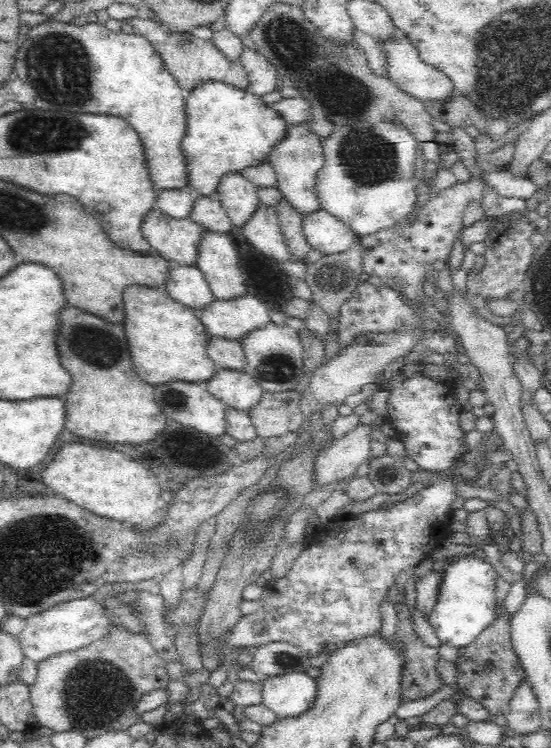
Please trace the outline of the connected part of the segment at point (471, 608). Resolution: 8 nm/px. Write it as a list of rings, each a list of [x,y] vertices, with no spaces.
[[[463,556],[446,567],[444,584],[436,606],[428,615],[441,644],[452,648],[464,648],[474,642],[496,618],[496,570],[490,563],[472,556]]]

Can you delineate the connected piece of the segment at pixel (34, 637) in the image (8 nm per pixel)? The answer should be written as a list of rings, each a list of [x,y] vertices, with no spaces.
[[[91,597],[69,602],[66,605],[58,605],[56,608],[46,612],[32,615],[26,619],[23,631],[18,635],[19,645],[24,658],[30,658],[39,663],[44,658],[68,652],[76,647],[84,646],[98,638],[108,626],[108,617],[103,603],[98,603]]]

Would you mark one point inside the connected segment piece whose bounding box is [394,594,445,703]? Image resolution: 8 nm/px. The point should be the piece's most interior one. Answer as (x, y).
(421, 679)

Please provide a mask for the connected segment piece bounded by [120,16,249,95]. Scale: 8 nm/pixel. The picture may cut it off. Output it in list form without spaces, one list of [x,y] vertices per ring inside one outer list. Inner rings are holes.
[[[144,16],[128,18],[128,20],[122,20],[120,24],[122,25],[120,32],[144,37],[152,43],[154,50],[162,57],[170,74],[174,75],[180,89],[185,94],[191,94],[198,86],[202,86],[206,82],[224,82],[236,89],[248,90],[249,81],[243,66],[241,64],[233,65],[221,53],[221,50],[218,50],[212,39],[201,39],[192,33],[172,35],[158,21]]]

